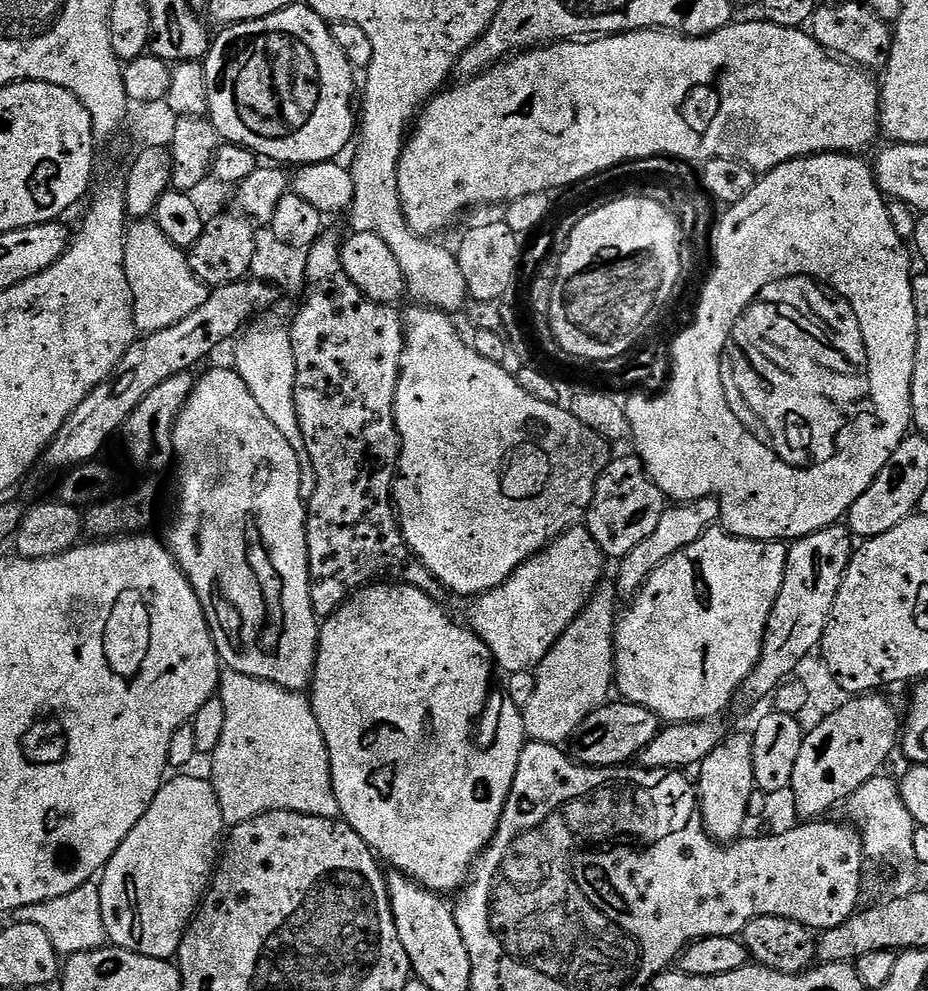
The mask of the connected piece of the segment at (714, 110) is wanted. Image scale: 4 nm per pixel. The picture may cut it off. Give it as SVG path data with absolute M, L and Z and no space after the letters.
M763 18L748 20L745 24L733 22L711 32L709 36L686 36L659 28L643 28L633 32L613 32L611 36L573 38L533 46L501 60L491 68L485 68L471 78L461 79L457 88L441 90L425 103L415 121L416 129L414 124L398 162L398 194L402 198L402 210L406 214L406 222L417 236L431 237L436 234L432 232L442 231L459 212L467 208L476 208L479 204L500 204L503 200L521 200L530 194L548 194L551 188L568 188L615 164L627 165L634 160L647 160L649 156L667 156L680 162L730 158L750 166L757 174L763 174L791 160L817 156L819 152L860 154L867 144L874 143L876 136L881 135L880 84L867 75L871 76L863 67L849 66L843 59L826 51L807 31L769 24Z

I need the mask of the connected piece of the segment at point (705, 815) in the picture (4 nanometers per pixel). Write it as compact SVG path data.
M746 731L729 735L698 766L698 795L704 826L713 840L735 842L741 839L744 823L750 820L748 803L757 789L754 778L752 738Z

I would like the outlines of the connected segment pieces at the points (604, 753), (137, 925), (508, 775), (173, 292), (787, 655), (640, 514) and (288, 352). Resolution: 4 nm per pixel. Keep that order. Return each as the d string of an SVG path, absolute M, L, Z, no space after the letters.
M619 703L602 705L584 719L578 730L574 730L566 751L577 764L587 764L589 768L619 768L635 761L640 751L654 742L662 727L660 717L637 704Z
M176 774L173 778L165 779L164 785L158 790L154 802L150 802L150 810L142 814L138 826L126 834L122 846L118 846L116 853L110 858L110 862L104 868L102 875L99 877L100 897L102 898L102 922L106 922L109 941L117 948L125 948L131 952L137 952L150 958L159 960L172 960L180 951L180 943L188 930L189 924L192 923L192 917L196 915L201 900L204 899L205 892L208 891L209 883L215 873L218 863L218 857L222 852L222 841L226 836L226 825L222 818L222 806L218 804L218 794L214 790L211 779L200 776L184 776L188 774Z
M372 582L353 592L338 611L320 624L316 672L312 675L310 699L314 718L318 718L318 726L330 754L332 785L342 819L368 843L381 861L389 860L395 871L404 872L411 880L418 881L431 892L449 894L448 892L455 893L465 887L474 865L498 830L498 822L508 801L526 737L523 711L514 706L514 702L510 702L507 687L501 681L500 684L496 681L496 659L490 654L486 642L482 642L471 627L464 625L463 628L462 625L455 624L440 602L437 597L427 596L414 585L403 582Z
M150 218L135 221L129 227L124 241L124 269L126 282L130 282L136 331L140 334L166 330L166 326L182 322L182 318L194 314L194 310L206 302L210 291L208 285L192 275L185 251L174 246Z
M843 523L832 524L804 536L789 547L782 590L778 590L774 610L768 619L762 654L736 693L737 705L752 708L762 703L767 696L769 699L795 673L792 671L811 652L813 655L819 649L826 622L830 622L830 614L834 610L834 598L838 598L838 590L842 586L848 564L852 561L853 551L854 537Z
M619 456L609 460L606 470L597 478L594 498L586 517L589 534L608 558L623 558L630 554L638 542L656 529L666 507L666 497L648 476L639 456Z
M256 328L244 338L237 339L234 368L254 397L254 402L266 410L266 418L286 437L301 457L305 457L305 442L298 426L297 407L294 406L294 382L297 381L297 360L294 358L291 333L280 328Z

